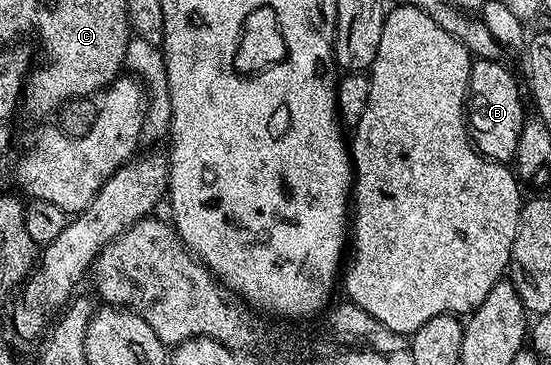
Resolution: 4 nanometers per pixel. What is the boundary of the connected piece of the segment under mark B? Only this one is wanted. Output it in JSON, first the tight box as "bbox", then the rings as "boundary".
{"bbox":[465,60,525,163],"boundary":[[[472,60],[465,120],[471,135],[471,144],[486,160],[511,163],[514,162],[517,143],[521,139],[525,112],[523,113],[523,97],[519,94],[519,85],[503,64],[502,60]]]}

